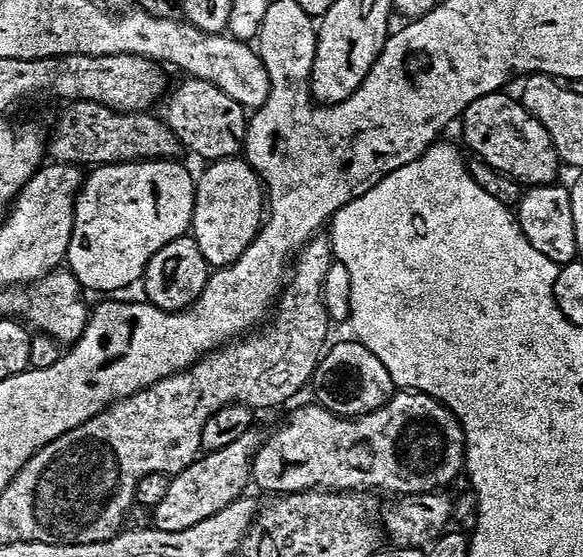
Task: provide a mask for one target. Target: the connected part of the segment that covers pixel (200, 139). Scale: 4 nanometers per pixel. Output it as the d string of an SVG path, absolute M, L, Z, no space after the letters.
M189 76L181 79L169 87L165 95L166 114L164 121L168 128L182 143L187 151L191 150L194 154L199 154L205 160L215 158L233 158L241 155L244 150L246 140L246 123L248 121L247 107L241 106L228 92L216 88L208 80L191 78Z

